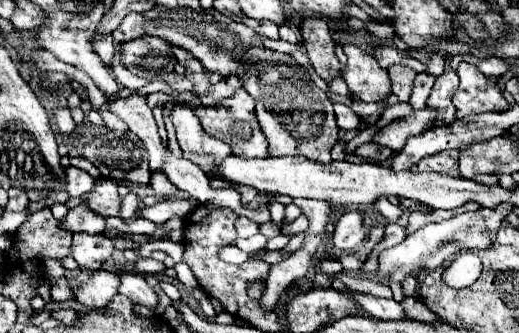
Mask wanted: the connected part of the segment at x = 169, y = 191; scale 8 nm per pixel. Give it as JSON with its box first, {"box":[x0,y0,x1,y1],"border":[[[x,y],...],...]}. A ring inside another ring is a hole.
{"box":[151,170,177,198],"border":[[[161,170],[151,174],[151,188],[153,188],[155,196],[159,196],[159,198],[171,198],[177,194],[177,188],[171,184],[171,180]]]}

